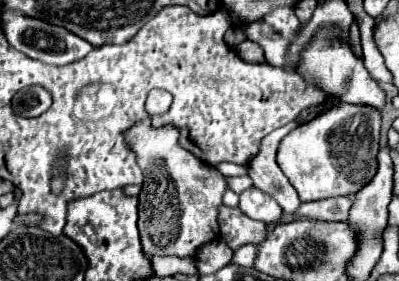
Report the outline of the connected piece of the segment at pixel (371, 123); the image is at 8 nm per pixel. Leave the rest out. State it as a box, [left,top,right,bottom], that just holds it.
[277,103,381,201]

